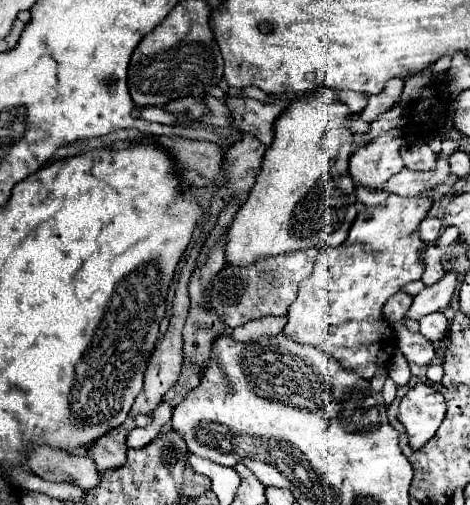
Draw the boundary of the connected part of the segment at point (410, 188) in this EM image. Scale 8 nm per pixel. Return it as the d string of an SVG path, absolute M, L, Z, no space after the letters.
M440 157L436 171L428 171L428 173L420 173L420 171L410 171L410 169L402 169L398 175L394 175L390 181L386 181L386 185L382 185L380 191L386 193L396 193L400 197L412 197L412 195L424 195L430 189L434 189L440 183L446 183L450 175L448 169L448 159Z

